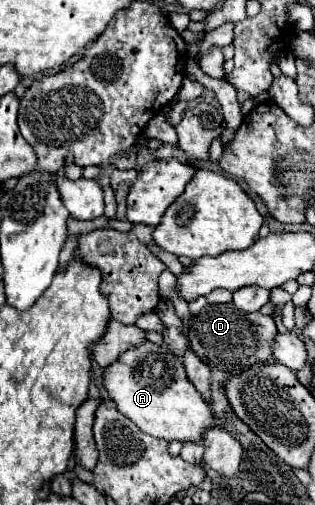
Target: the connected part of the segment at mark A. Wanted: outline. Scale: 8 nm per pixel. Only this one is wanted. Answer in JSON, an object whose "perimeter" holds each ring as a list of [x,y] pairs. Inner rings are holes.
{"perimeter":[[[143,341],[133,349],[121,353],[121,357],[103,369],[103,387],[117,411],[129,417],[141,431],[165,441],[201,441],[207,427],[215,423],[211,407],[195,391],[185,375],[183,361],[167,347]]]}

